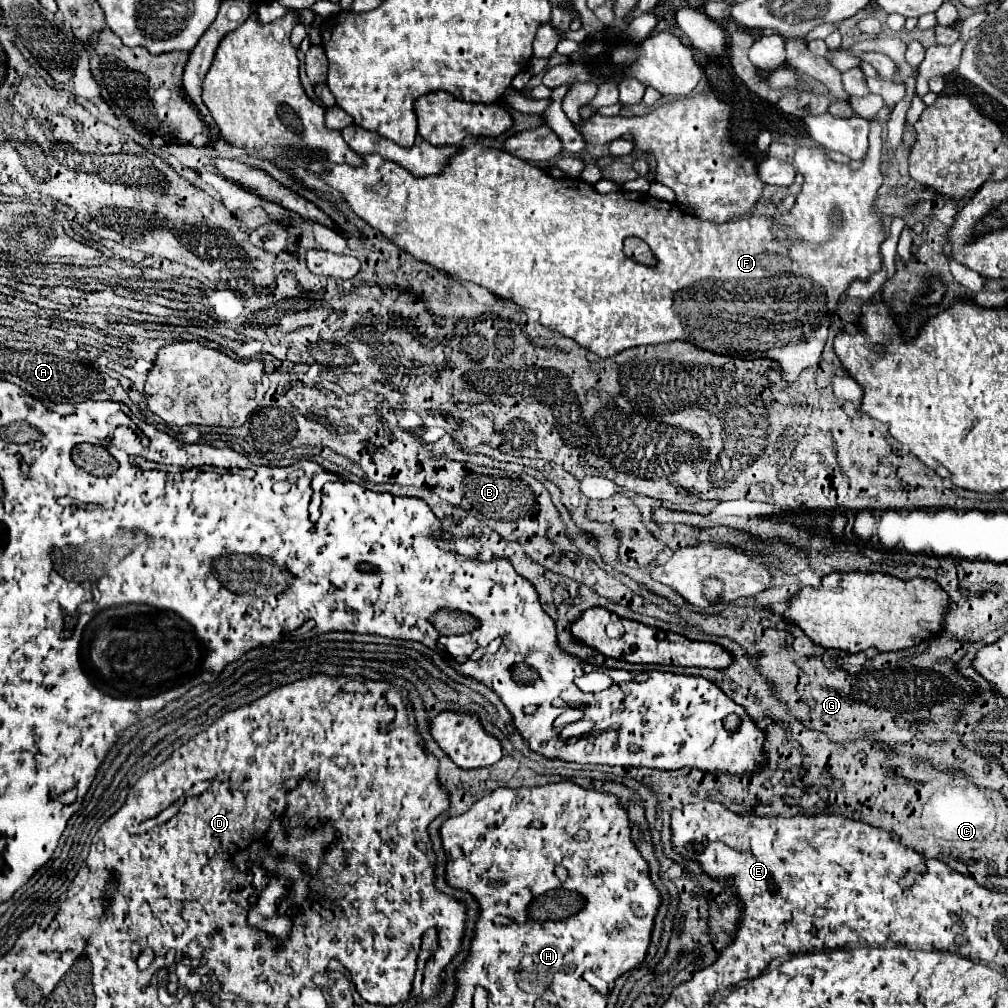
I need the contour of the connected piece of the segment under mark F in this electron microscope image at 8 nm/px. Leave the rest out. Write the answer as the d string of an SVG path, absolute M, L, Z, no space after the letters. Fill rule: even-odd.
M872 122L869 133L869 152L864 165L860 169L852 169L844 163L834 163L824 147L798 147L794 153L794 165L804 177L804 185L800 195L796 197L796 205L788 215L782 215L778 223L782 225L768 225L768 219L762 215L748 215L742 219L734 219L730 223L718 225L718 223L708 223L700 221L684 211L680 211L674 203L666 203L660 199L650 197L648 193L630 193L630 191L616 191L602 195L598 193L590 183L578 179L578 177L560 177L554 179L546 175L540 167L522 161L518 157L512 157L500 149L490 149L480 143L466 143L458 149L458 155L452 157L452 161L442 167L442 173L438 175L426 175L426 177L414 177L410 171L404 171L398 163L392 163L380 155L366 155L364 163L360 167L350 167L350 165L334 165L332 169L324 169L318 173L318 177L332 189L340 191L344 201L352 207L352 211L362 217L370 227L378 229L386 239L390 239L394 245L404 249L406 253L414 255L416 259L432 265L438 271L444 271L448 275L456 275L462 281L472 281L476 285L482 285L490 289L494 295L504 297L514 301L516 305L524 309L536 309L540 311L540 323L576 339L582 347L590 349L598 357L612 357L624 349L638 347L638 345L650 345L650 343L668 343L668 341L688 341L694 343L696 347L714 351L714 353L726 353L726 355L744 355L746 359L754 357L768 357L774 359L782 365L784 379L794 381L802 369L812 367L818 363L822 347L826 343L828 335L828 325L830 325L830 315L836 311L838 299L846 293L848 285L852 279L868 279L872 273L876 273L882 265L880 259L880 243L886 239L884 229L880 227L880 217L876 211L872 211L872 203L876 199L876 191L882 185L882 173L880 172L881 156L883 149L882 125L879 122ZM626 237L638 237L642 239L650 251L654 253L656 265L658 267L646 267L638 265L632 259L628 259L622 253L622 241Z

